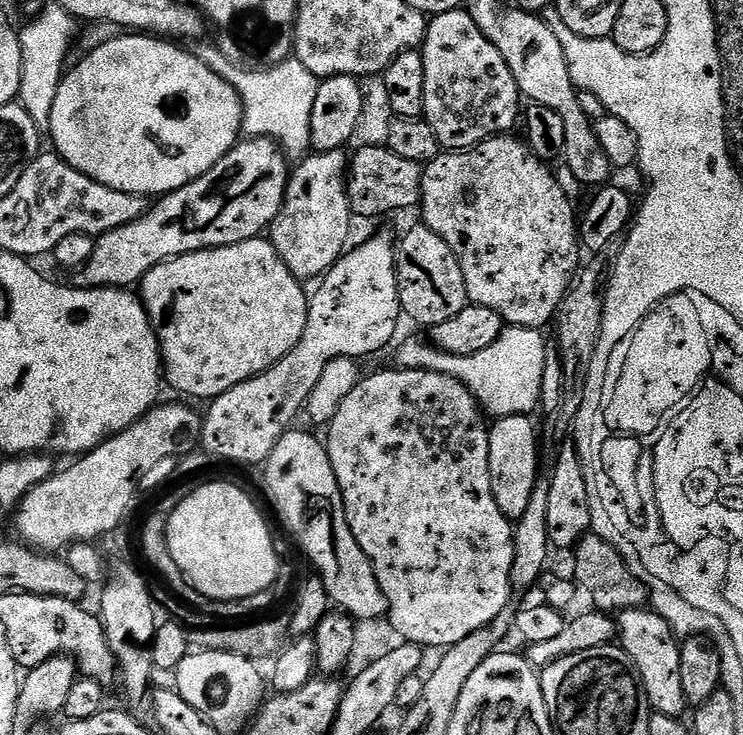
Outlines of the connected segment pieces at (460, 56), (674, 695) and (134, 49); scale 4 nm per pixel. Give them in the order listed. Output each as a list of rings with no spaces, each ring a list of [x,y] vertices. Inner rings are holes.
[[[459,8],[446,11],[429,21],[427,34],[420,51],[423,54],[425,67],[424,118],[428,125],[438,134],[441,149],[459,150],[474,148],[492,136],[508,134],[513,131],[516,119],[521,119],[522,97],[520,88],[514,82],[514,74],[510,74],[510,66],[506,58],[502,58],[499,50],[478,30],[474,18],[467,9]]]
[[[647,607],[628,608],[618,616],[618,640],[639,668],[640,681],[644,683],[648,701],[653,709],[662,714],[683,717],[684,708],[687,709],[689,703],[682,688],[681,641],[668,624],[668,620]]]
[[[121,34],[106,42],[105,45],[87,53],[76,65],[65,71],[63,80],[58,86],[58,98],[54,98],[54,110],[50,110],[50,118],[46,128],[52,131],[52,140],[56,143],[55,151],[70,166],[77,168],[82,174],[102,182],[102,186],[110,186],[114,190],[122,190],[126,194],[138,194],[149,198],[159,198],[168,193],[202,178],[224,155],[241,139],[244,126],[244,101],[240,98],[234,85],[226,82],[210,66],[203,64],[187,47],[179,48],[179,43],[157,38],[152,34]]]

